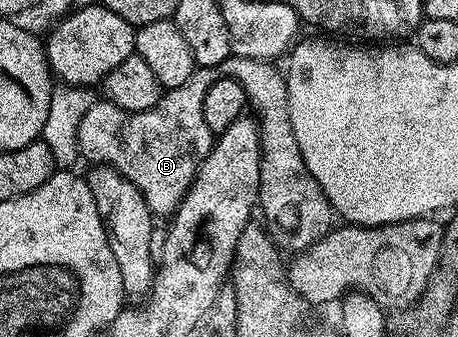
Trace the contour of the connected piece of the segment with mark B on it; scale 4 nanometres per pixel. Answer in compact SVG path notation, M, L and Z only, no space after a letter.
M231 54L217 68L195 67L184 86L163 91L156 106L143 112L123 112L109 100L99 99L88 114L84 114L84 122L80 124L79 153L85 159L87 156L94 160L90 162L106 163L117 168L122 176L128 178L128 182L137 186L155 217L169 217L177 212L186 191L194 183L198 167L214 147L215 133L210 132L204 122L204 94L208 94L208 86L212 86L212 82L224 76L232 78L240 82L253 115L263 125L270 124L268 148L274 151L274 196L269 197L268 203L274 208L274 228L269 234L273 236L278 232L273 237L278 248L291 248L291 253L297 254L331 231L335 227L336 216L324 207L320 186L316 178L312 178L300 154L290 121L286 78L283 69L276 65L269 60Z

